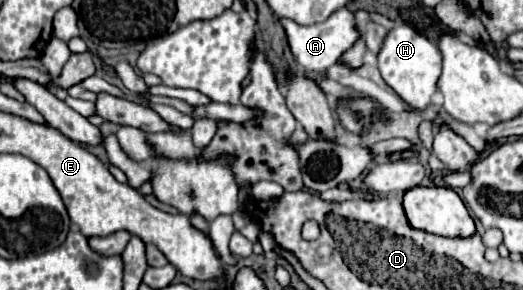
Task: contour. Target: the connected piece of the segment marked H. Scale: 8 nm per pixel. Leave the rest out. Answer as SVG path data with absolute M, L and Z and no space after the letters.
M408 24L394 26L388 30L382 48L378 52L378 70L388 86L394 88L394 92L412 108L426 110L430 106L430 100L434 96L438 76L442 74L442 56L433 41L417 32Z

